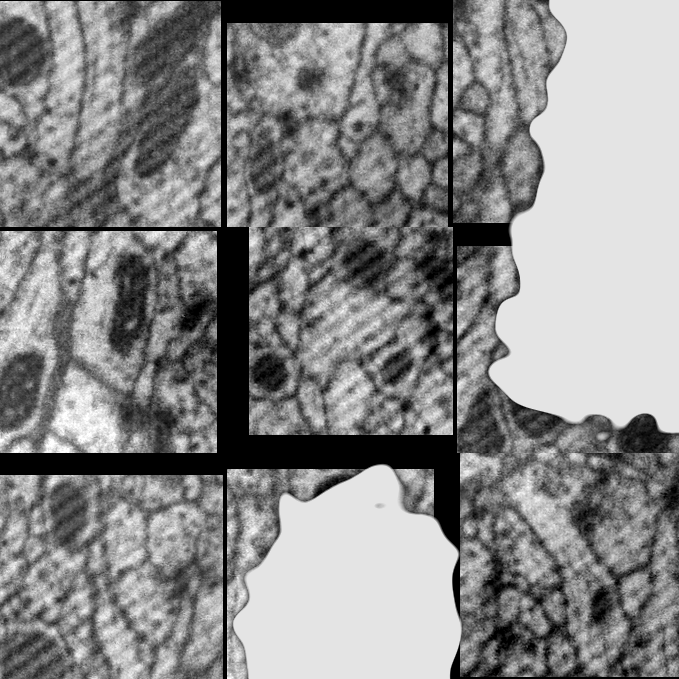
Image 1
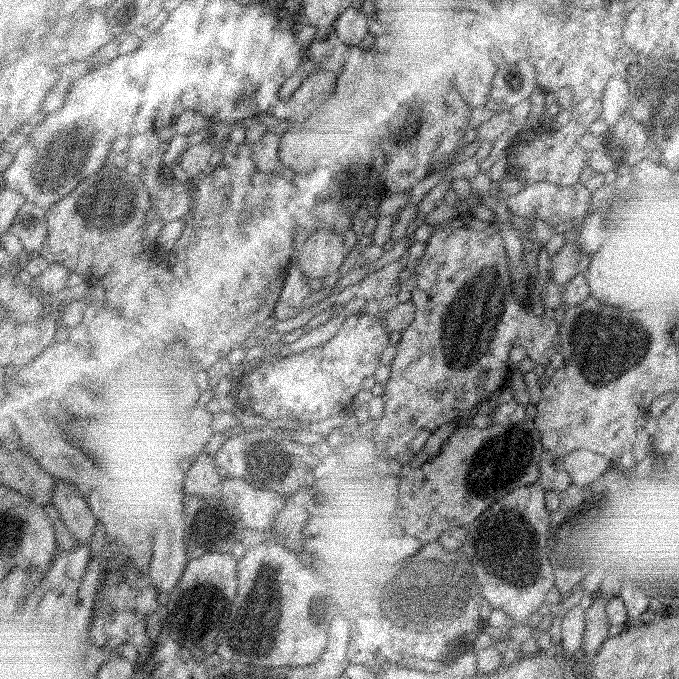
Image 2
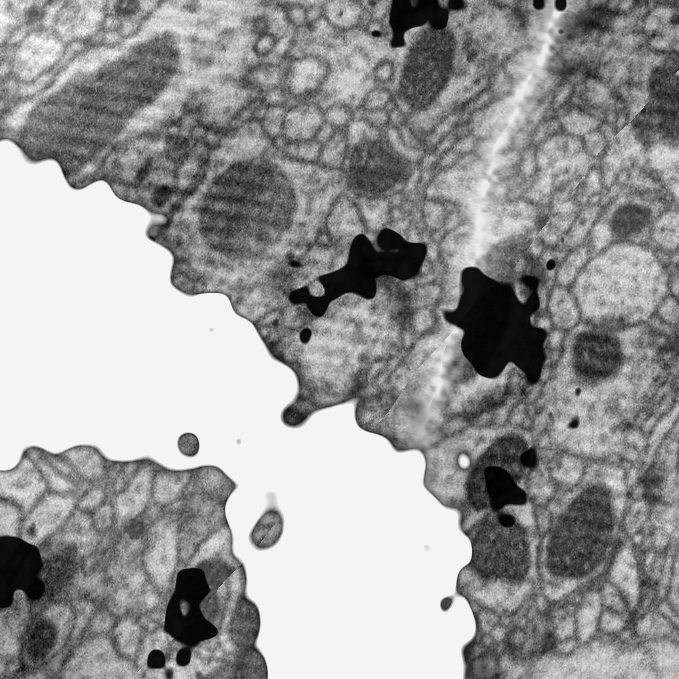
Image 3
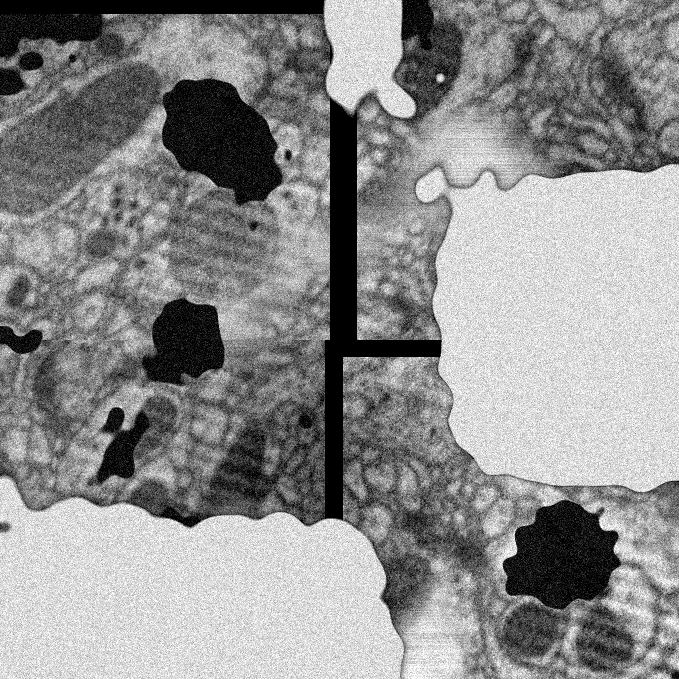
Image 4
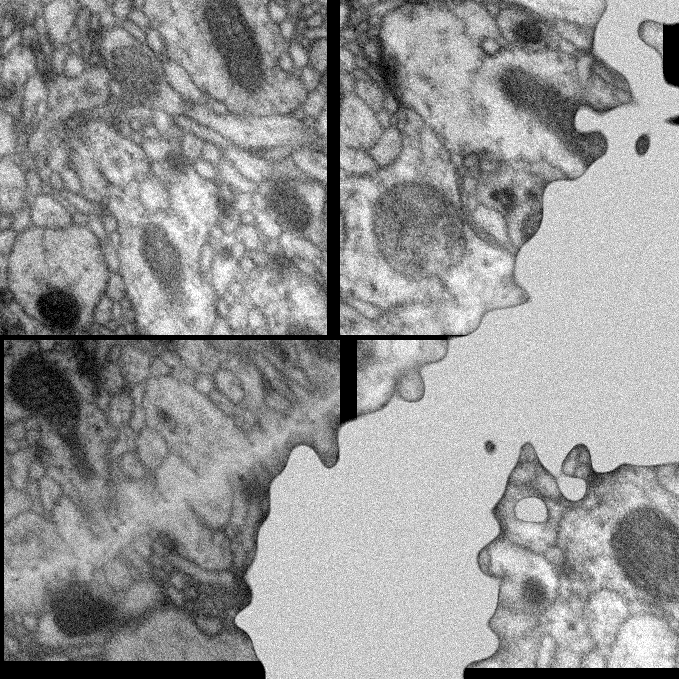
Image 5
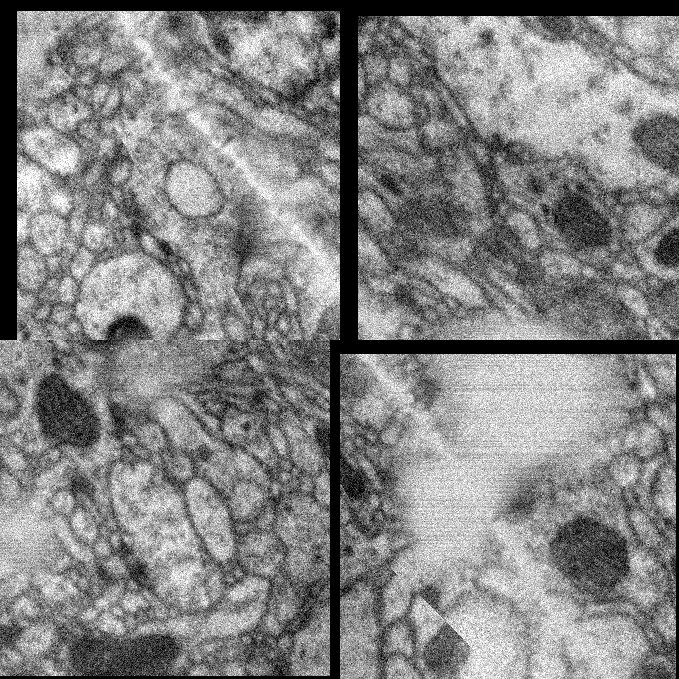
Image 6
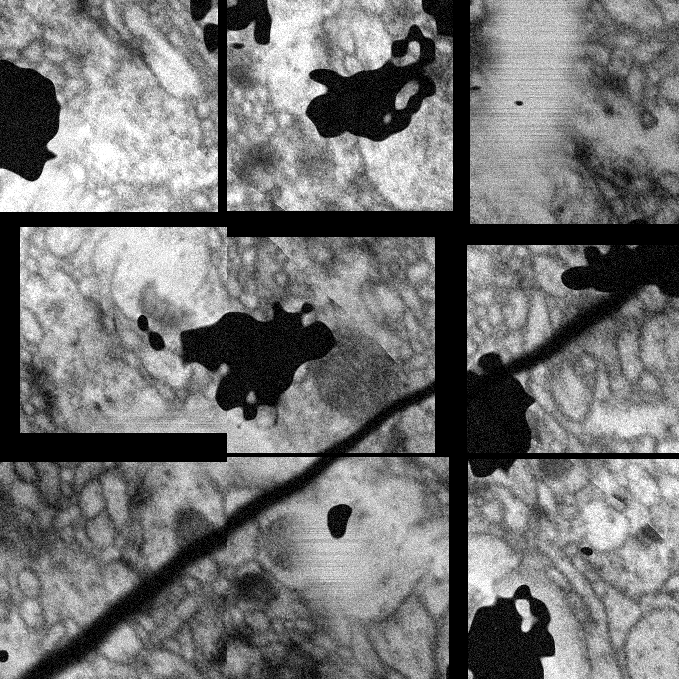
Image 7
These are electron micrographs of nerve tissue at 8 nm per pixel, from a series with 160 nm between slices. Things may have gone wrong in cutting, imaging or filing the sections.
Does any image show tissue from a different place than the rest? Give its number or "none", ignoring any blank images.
1

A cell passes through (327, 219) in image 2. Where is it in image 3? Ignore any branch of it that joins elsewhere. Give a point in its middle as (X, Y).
(376, 212)

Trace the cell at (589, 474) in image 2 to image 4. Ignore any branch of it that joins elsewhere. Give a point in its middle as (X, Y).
(210, 424)

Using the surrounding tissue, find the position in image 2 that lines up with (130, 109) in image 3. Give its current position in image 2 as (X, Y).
(129, 121)

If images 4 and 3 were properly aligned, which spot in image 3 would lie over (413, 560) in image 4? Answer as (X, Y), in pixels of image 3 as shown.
(82, 523)

